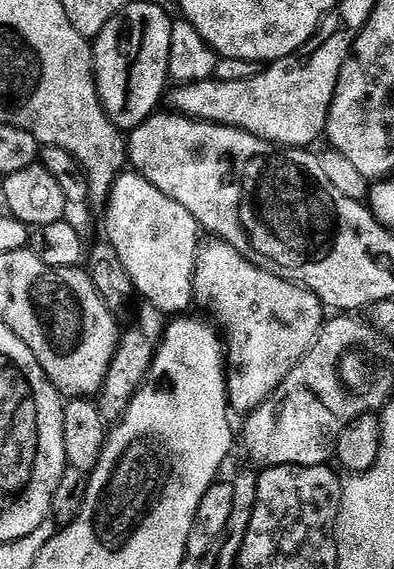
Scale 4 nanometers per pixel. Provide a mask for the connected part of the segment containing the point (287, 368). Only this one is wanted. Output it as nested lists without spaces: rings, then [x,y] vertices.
[[[209,240],[196,258],[194,296],[216,315],[215,323],[226,337],[231,411],[251,414],[276,393],[294,366],[302,363],[326,323],[326,309],[304,285],[275,276],[225,240]]]

